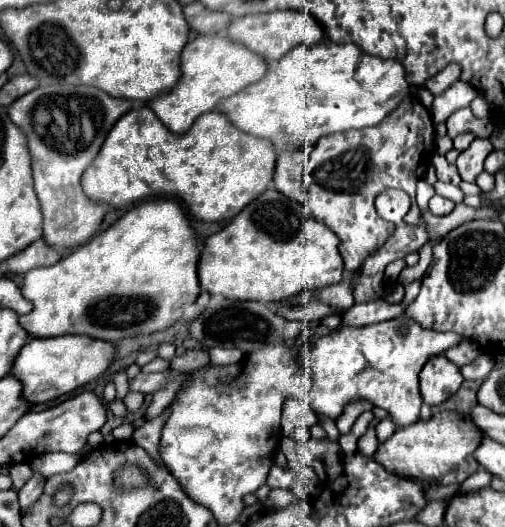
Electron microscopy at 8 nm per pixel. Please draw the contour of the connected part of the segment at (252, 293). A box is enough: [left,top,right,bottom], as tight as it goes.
[199,188,345,302]

